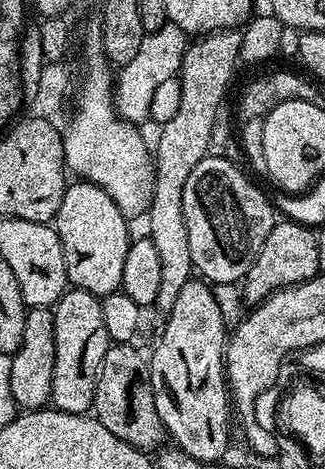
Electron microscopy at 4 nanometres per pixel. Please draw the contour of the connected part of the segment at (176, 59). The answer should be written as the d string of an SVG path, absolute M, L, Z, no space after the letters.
M164 24L162 30L149 32L142 38L142 46L126 62L118 72L114 80L114 103L121 119L130 124L143 125L143 120L150 117L150 102L154 102L154 93L161 82L169 78L177 78L184 55L188 49L190 37L178 26Z

